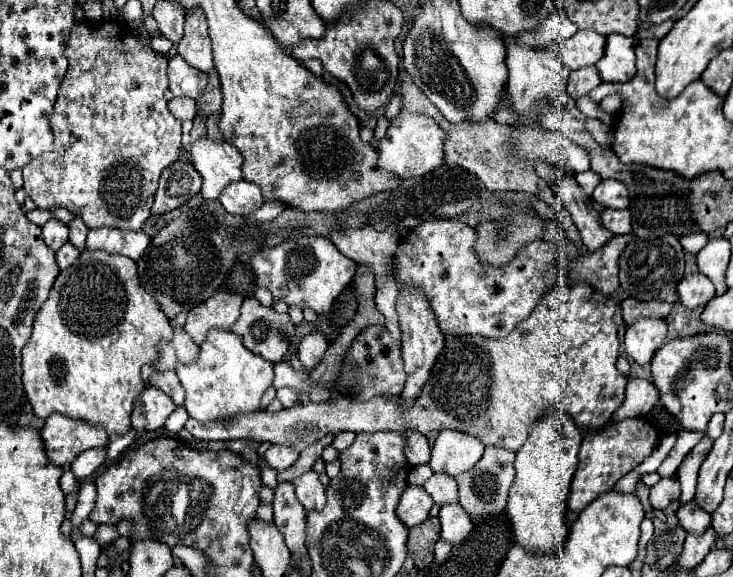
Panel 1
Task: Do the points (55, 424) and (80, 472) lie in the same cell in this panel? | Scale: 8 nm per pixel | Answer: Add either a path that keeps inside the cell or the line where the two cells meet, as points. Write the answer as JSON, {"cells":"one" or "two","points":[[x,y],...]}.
{"cells":"two","points":[[71,463],[85,450],[106,447]]}

